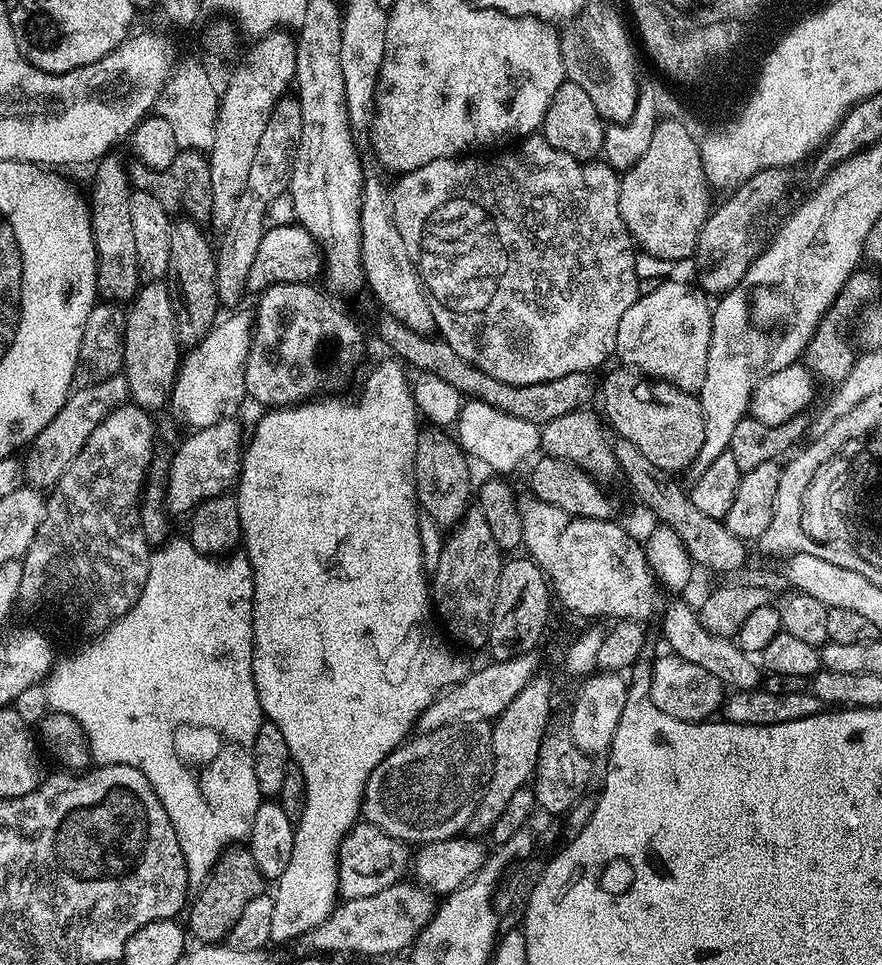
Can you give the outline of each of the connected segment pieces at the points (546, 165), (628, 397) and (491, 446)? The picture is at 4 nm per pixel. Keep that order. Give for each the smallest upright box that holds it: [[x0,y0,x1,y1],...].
[[390,134,642,386],[598,366,706,474],[454,399,539,474]]

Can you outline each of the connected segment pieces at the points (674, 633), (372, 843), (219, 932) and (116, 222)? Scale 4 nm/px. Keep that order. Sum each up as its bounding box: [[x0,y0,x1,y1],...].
[[660,600,762,692],[336,822,410,900],[190,846,266,944],[90,154,142,301]]

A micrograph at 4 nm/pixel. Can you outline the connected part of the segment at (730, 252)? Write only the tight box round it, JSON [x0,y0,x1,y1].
[694,168,788,294]

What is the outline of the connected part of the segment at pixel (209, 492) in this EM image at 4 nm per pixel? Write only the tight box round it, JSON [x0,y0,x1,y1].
[166,417,243,513]

